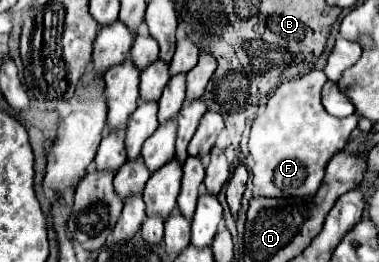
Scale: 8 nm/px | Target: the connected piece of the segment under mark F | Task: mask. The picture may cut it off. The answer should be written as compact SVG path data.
M310 71L300 79L282 83L268 99L266 111L252 121L248 151L254 161L252 181L256 195L262 197L310 197L318 191L326 163L342 151L352 129L358 125L358 115L334 117L320 101L326 77L322 71Z

